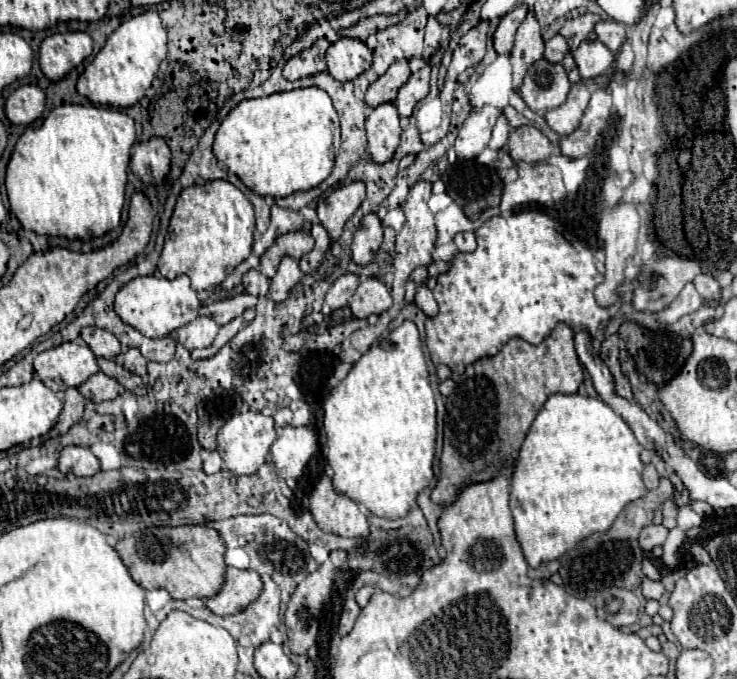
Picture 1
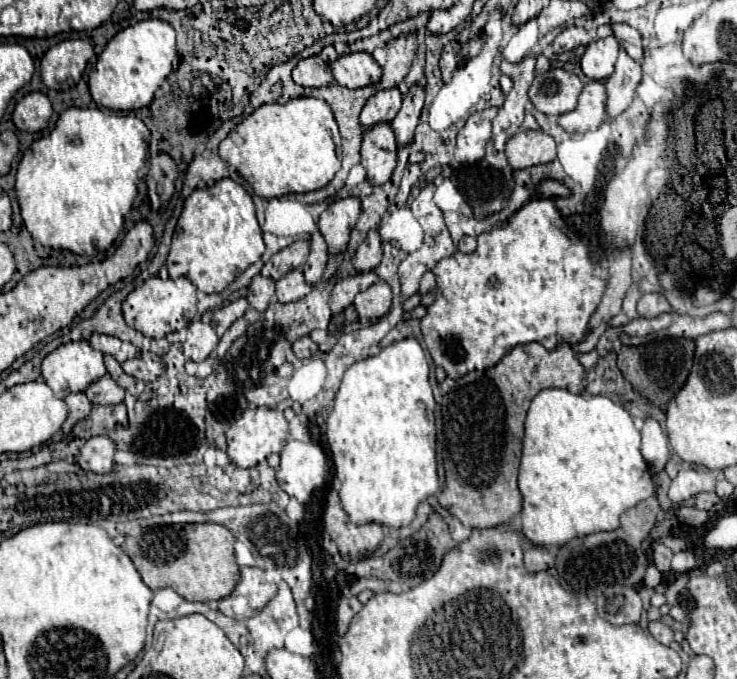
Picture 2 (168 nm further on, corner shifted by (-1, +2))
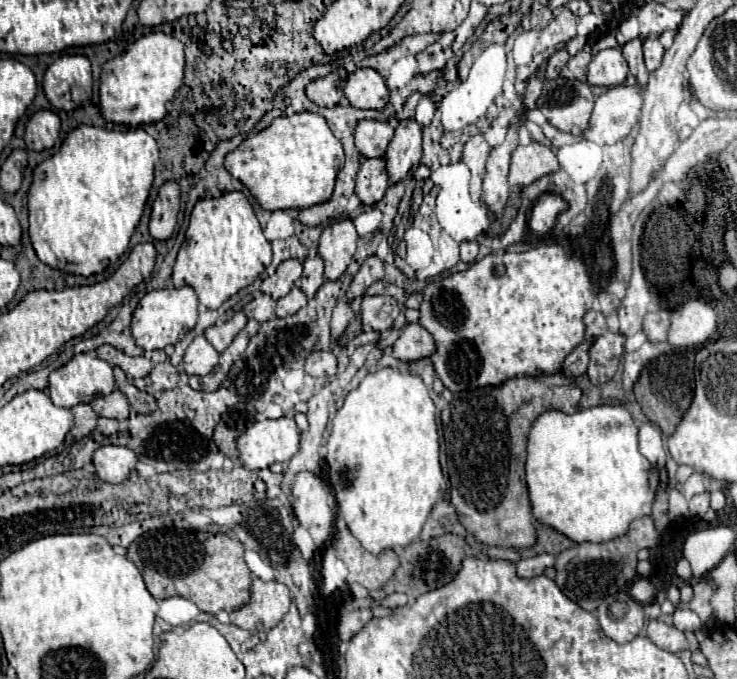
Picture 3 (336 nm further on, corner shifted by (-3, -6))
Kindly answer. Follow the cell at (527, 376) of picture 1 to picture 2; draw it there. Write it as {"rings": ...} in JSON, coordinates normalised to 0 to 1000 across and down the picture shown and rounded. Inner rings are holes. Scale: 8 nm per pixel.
{"rings":[[[729,504],[699,510],[685,521],[672,542],[650,554],[631,554],[620,560],[620,571],[612,574],[601,592],[601,683],[607,698],[607,716],[596,730],[596,742],[623,763],[631,775],[639,778],[669,778],[688,775],[693,763],[707,754],[707,725],[701,719],[701,692],[707,675],[707,645],[710,645],[710,619],[723,583],[739,571],[767,571],[777,580],[794,574],[796,557],[794,542],[783,533],[780,518],[772,507],[758,507],[756,515],[742,515]]]}

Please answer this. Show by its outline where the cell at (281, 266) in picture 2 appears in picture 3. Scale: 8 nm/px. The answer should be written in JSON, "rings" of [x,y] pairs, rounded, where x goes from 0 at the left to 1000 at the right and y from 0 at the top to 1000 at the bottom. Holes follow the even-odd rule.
{"rings":[[[392,380],[376,392],[376,401],[370,406],[357,412],[354,427],[360,433],[368,433],[376,442],[376,439],[387,436],[406,415],[408,401],[411,401],[411,389],[400,380]]]}

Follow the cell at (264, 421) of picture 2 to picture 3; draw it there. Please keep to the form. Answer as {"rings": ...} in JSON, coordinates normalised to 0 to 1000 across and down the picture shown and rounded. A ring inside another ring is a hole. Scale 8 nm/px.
{"rings":[[[398,616],[354,619],[322,645],[324,677],[335,692],[354,692],[370,680],[389,680],[406,663],[406,633]]]}

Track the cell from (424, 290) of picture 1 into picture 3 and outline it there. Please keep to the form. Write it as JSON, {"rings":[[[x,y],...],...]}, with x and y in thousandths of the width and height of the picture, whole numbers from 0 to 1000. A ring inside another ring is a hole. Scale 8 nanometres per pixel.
{"rings":[[[552,477],[544,498],[533,507],[533,524],[550,533],[585,524],[588,498],[571,477]]]}

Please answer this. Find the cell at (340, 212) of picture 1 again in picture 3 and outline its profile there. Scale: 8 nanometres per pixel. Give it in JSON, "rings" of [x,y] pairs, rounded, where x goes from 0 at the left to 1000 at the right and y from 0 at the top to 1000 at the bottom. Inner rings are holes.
{"rings":[[[465,321],[446,330],[433,351],[433,377],[441,383],[441,409],[457,412],[476,386],[484,362],[484,339],[479,324]]]}

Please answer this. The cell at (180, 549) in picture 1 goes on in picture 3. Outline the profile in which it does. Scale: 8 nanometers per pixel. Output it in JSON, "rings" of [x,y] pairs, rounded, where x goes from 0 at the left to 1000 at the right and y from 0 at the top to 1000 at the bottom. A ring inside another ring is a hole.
{"rings":[[[210,781],[189,789],[172,810],[172,822],[189,837],[199,869],[208,881],[232,881],[246,878],[259,884],[270,898],[294,904],[300,898],[316,901],[338,884],[341,842],[330,825],[330,804],[322,792],[308,786],[289,784],[265,784],[265,781]]]}

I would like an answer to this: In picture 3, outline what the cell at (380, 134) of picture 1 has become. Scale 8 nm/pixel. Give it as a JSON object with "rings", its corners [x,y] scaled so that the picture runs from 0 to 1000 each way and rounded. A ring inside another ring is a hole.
{"rings":[[[493,233],[482,268],[482,286],[487,286],[487,295],[501,303],[512,300],[528,274],[522,233]]]}

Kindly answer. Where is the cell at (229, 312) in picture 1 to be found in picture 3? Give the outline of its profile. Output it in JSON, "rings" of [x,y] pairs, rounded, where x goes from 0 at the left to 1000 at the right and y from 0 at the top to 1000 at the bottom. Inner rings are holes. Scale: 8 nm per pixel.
{"rings":[[[319,459],[319,465],[313,471],[308,471],[305,477],[281,483],[278,495],[294,518],[303,518],[313,507],[313,501],[332,483],[332,477],[335,477],[335,465],[330,459]]]}

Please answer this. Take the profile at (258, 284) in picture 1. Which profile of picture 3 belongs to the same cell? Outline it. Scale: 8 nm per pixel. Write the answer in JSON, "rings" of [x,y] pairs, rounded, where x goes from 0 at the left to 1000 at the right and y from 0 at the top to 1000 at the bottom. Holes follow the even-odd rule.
{"rings":[[[349,433],[338,448],[332,448],[330,459],[335,468],[346,468],[351,474],[362,474],[373,465],[373,442],[365,433]]]}

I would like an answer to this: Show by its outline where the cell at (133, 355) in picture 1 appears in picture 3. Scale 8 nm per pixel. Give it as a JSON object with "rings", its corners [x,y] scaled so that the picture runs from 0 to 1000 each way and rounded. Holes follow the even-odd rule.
{"rings":[[[218,533],[218,536],[210,536],[208,545],[197,554],[197,557],[186,557],[180,560],[180,566],[194,574],[194,577],[202,577],[202,580],[216,580],[221,574],[229,574],[229,571],[237,571],[240,568],[240,560],[243,560],[243,545],[229,533]]]}

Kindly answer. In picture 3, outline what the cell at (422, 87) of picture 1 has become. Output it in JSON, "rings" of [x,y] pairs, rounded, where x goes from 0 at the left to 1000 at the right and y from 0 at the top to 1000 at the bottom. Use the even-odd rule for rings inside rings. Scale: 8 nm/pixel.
{"rings":[[[544,177],[522,224],[525,256],[531,268],[547,265],[571,236],[571,186],[566,177]]]}

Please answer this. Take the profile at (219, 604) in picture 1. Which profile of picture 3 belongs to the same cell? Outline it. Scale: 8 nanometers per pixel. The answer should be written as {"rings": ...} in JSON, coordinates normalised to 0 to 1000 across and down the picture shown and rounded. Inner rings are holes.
{"rings":[[[343,851],[341,857],[341,881],[324,898],[316,898],[313,916],[338,931],[351,931],[354,925],[370,925],[381,916],[381,910],[392,901],[395,878],[392,866],[381,857],[357,857]]]}

